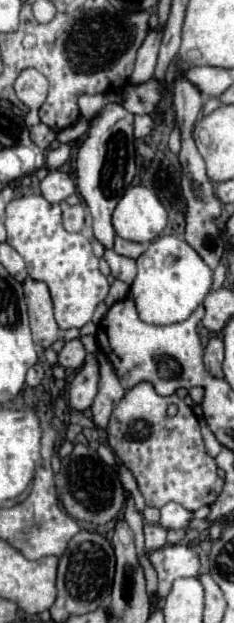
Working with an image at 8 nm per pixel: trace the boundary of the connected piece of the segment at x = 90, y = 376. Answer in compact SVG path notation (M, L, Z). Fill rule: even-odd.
M94 354L86 356L84 366L76 372L72 384L70 384L70 406L74 410L88 410L94 402L94 396L98 392L98 362Z

